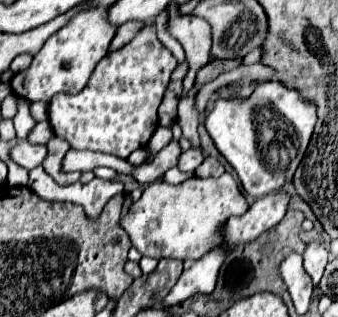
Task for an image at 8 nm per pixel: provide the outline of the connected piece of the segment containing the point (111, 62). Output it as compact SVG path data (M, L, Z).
M145 25L133 41L129 41L125 47L111 51L93 71L91 85L87 85L79 95L60 93L55 95L49 103L47 115L49 125L53 133L61 139L67 139L73 149L89 149L99 153L109 153L121 159L127 159L135 149L141 149L149 143L151 135L157 129L157 107L163 99L163 93L167 89L167 83L171 79L173 69L177 67L177 59L173 53L159 43L155 35L153 25Z

